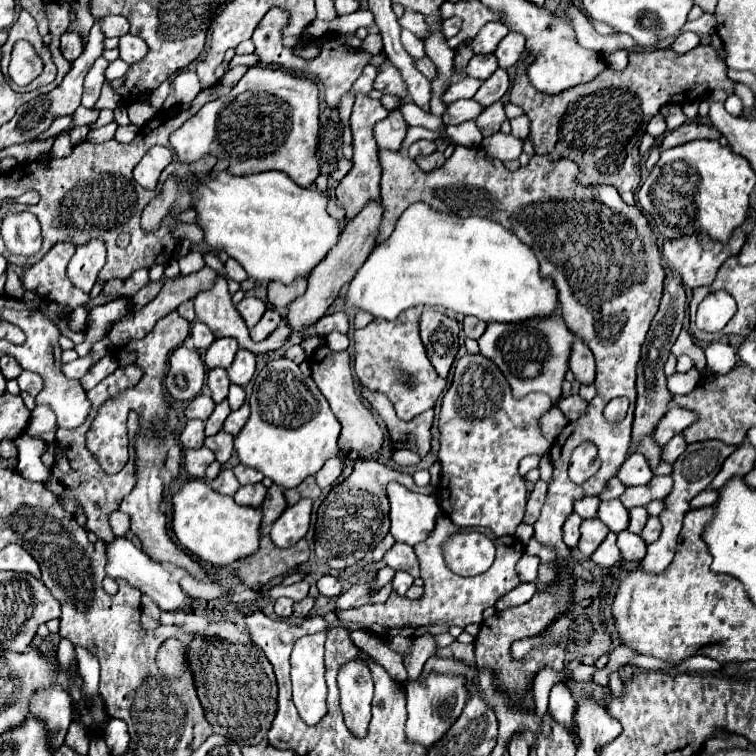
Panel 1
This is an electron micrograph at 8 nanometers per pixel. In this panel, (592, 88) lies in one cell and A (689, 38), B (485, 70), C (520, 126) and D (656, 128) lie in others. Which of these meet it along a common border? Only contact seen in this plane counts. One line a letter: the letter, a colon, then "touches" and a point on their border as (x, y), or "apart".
A: touches (687, 51)
B: apart
C: touches (529, 123)
D: touches (649, 121)

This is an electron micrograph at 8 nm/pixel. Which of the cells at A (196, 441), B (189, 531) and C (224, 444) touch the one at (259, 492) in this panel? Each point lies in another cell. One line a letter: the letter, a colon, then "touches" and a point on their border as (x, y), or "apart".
A: apart
B: touches (239, 503)
C: apart

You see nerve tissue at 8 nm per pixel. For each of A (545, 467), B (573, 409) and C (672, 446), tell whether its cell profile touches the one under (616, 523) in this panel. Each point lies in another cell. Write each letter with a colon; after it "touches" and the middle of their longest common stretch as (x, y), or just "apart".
A: apart
B: apart
C: apart

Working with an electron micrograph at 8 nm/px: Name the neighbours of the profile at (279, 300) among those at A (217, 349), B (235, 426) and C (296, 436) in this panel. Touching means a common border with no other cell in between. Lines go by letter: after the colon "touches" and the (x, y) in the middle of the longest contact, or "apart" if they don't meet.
A: apart
B: apart
C: apart

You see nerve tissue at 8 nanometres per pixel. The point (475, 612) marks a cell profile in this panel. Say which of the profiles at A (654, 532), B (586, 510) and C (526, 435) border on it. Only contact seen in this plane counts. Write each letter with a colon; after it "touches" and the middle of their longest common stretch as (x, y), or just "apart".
A: apart
B: apart
C: touches (475, 526)

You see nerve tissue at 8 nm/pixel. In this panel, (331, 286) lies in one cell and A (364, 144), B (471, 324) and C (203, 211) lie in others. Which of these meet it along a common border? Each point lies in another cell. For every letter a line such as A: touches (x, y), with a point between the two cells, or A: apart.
A: touches (362, 208)
B: apart
C: touches (326, 255)

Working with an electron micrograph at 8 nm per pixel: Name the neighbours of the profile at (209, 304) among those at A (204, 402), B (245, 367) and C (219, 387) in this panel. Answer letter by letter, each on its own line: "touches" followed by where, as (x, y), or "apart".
A: apart
B: touches (249, 351)
C: apart

